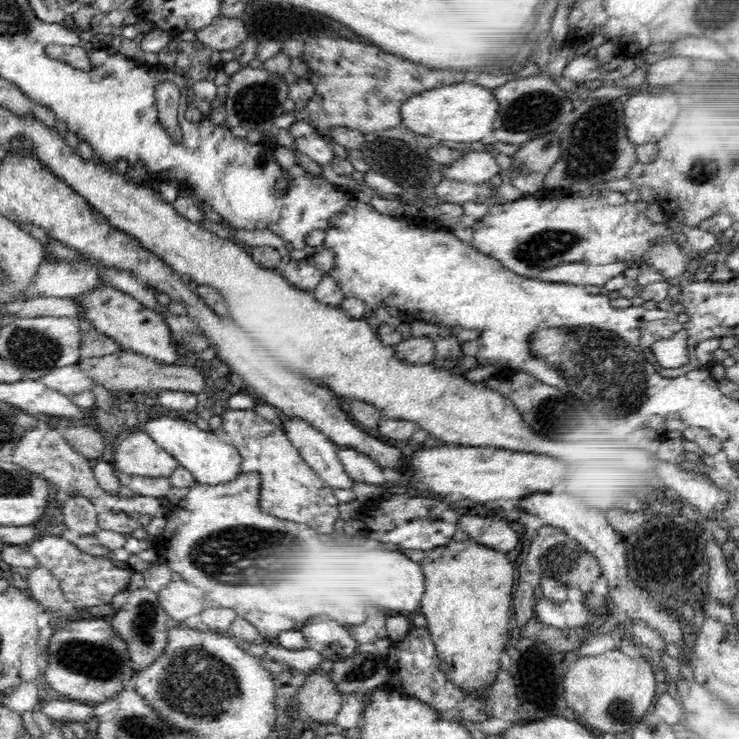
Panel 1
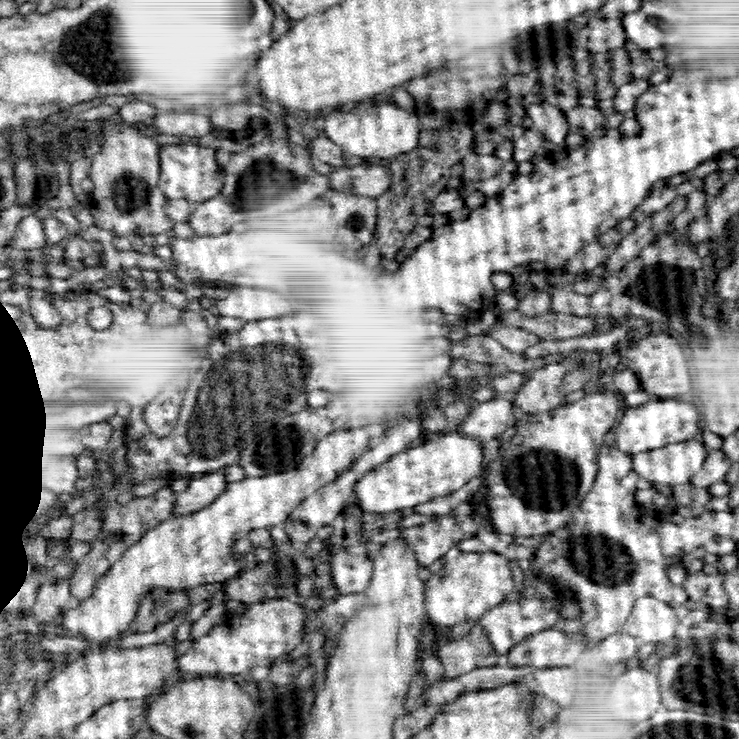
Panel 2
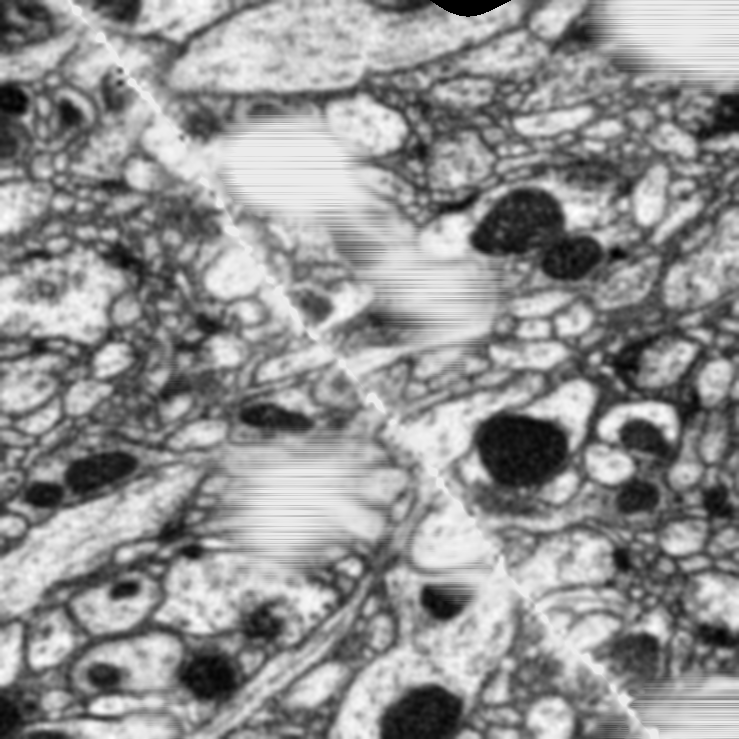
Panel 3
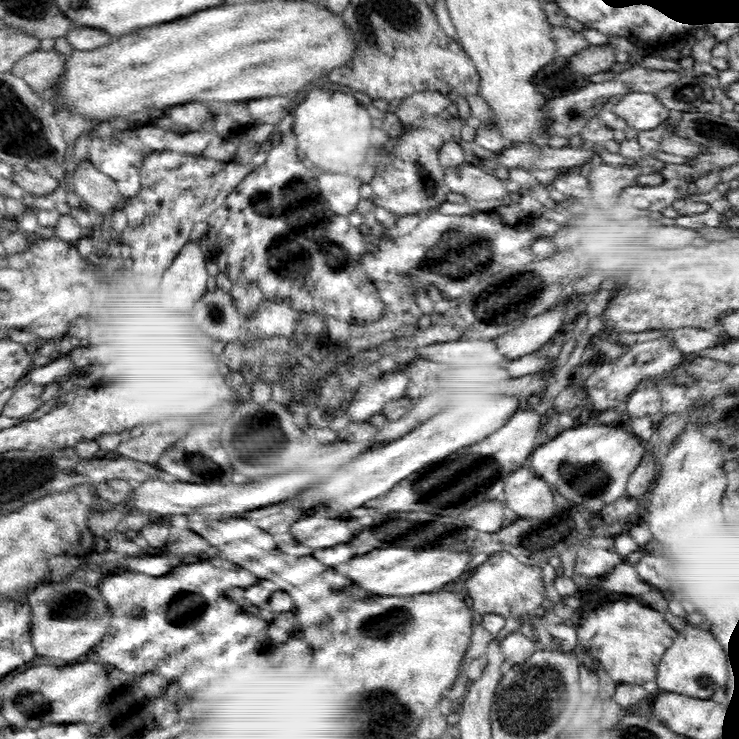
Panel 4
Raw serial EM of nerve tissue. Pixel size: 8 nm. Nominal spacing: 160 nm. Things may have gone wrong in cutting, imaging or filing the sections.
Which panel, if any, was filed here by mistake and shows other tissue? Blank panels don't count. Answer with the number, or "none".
none

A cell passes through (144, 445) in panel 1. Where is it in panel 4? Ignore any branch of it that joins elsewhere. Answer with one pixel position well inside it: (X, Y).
(529, 496)

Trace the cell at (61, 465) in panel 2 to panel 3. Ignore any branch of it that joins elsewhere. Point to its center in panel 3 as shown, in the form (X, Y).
(36, 423)

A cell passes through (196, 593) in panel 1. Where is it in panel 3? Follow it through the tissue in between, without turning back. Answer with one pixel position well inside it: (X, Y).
(587, 632)

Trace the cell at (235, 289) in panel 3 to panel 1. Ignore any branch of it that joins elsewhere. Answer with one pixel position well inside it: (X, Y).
(580, 275)

